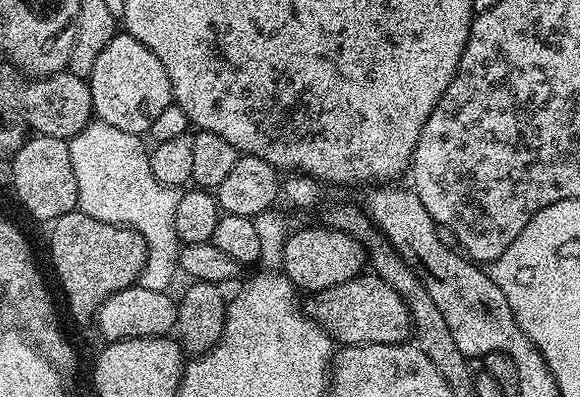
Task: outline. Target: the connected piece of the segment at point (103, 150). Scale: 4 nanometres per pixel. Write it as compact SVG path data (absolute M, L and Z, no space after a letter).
M99 119L89 121L78 135L68 141L70 163L74 163L74 179L82 182L83 212L106 223L126 225L138 231L146 239L148 258L140 272L138 284L146 291L165 291L172 281L174 265L168 262L169 241L175 238L174 211L181 195L179 188L158 183L154 171L150 171L149 150L144 149L145 138L138 133L110 127Z

